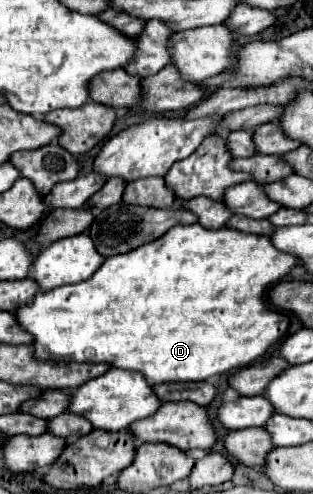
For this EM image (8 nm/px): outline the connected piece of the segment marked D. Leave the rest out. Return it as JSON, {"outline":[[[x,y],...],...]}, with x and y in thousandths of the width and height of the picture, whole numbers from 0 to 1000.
{"outline":[[[607,453],[607,457],[556,457],[518,486],[492,486],[492,494],[466,494],[460,502],[435,502],[428,510],[403,510],[403,518],[358,518],[339,522],[332,534],[268,571],[224,575],[224,579],[185,579],[160,591],[115,595],[96,615],[70,619],[51,628],[51,652],[70,668],[109,680],[109,725],[115,729],[192,729],[192,725],[224,725],[236,733],[300,733],[300,737],[345,737],[351,745],[390,745],[390,749],[428,749],[447,753],[479,781],[492,777],[524,777],[524,773],[639,773],[671,761],[696,761],[709,753],[773,745],[805,737],[818,725],[831,725],[875,692],[888,692],[914,668],[920,668],[920,640],[869,628],[869,619],[850,611],[850,587],[895,571],[927,543],[946,538],[946,522],[895,510],[869,498],[863,482],[850,478],[812,478],[812,474],[780,474],[760,466],[735,462],[696,462],[696,466],[665,466],[645,462],[639,453]]]}

